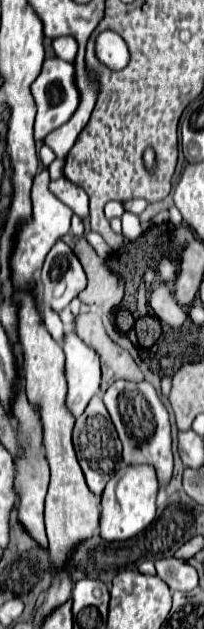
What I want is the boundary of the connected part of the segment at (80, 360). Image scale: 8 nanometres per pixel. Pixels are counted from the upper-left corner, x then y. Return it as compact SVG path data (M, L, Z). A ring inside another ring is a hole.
M72 330L64 334L62 348L66 354L66 378L68 378L68 396L66 404L72 414L78 418L90 398L100 390L102 370L98 352L92 350L74 334Z

